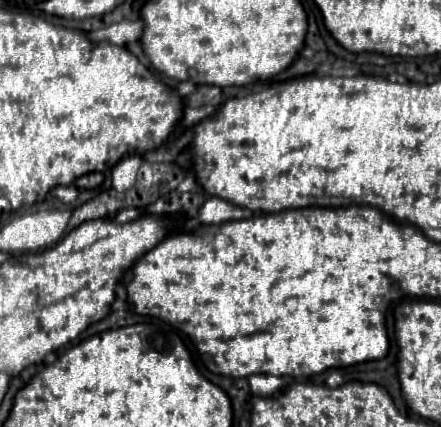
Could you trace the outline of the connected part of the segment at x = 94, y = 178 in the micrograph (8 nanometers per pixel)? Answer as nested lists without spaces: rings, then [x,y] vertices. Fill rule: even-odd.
[[[92,172],[80,177],[75,184],[78,188],[92,189],[100,187],[104,182],[104,178],[104,175],[100,172]]]

